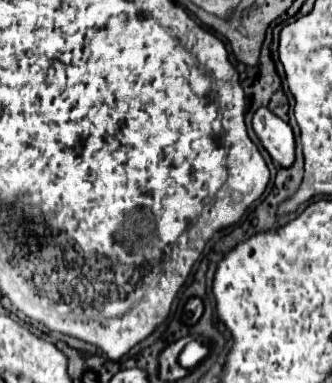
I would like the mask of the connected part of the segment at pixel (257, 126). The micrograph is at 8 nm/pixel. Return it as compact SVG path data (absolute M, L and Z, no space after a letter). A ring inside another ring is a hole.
M260 107L256 109L252 117L252 129L266 147L266 151L272 155L274 161L278 161L282 167L290 167L294 161L294 135L286 121L276 117L270 109Z

